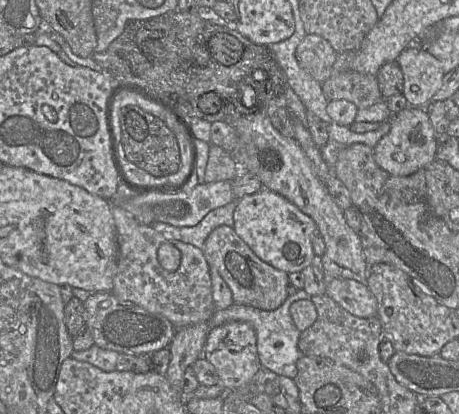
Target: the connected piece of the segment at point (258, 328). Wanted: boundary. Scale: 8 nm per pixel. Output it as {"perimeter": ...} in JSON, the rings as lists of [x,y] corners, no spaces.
{"perimeter":[[[300,290],[297,294],[288,296],[285,302],[275,310],[261,310],[248,305],[233,303],[227,309],[215,310],[209,321],[209,330],[230,321],[241,321],[249,323],[257,338],[257,350],[262,368],[269,369],[278,376],[285,376],[294,379],[297,376],[297,361],[302,355],[298,348],[298,341],[301,332],[295,326],[290,315],[292,303],[302,299],[311,299],[311,296],[305,291]]]}

